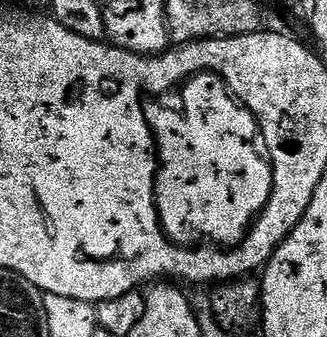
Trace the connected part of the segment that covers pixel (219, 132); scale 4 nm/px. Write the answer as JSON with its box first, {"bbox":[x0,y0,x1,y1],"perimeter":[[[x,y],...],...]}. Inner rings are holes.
{"bbox":[146,70,271,248],"perimeter":[[[217,70],[193,75],[183,90],[183,110],[164,108],[154,96],[146,102],[159,162],[155,194],[161,229],[178,246],[207,242],[230,248],[239,245],[268,203],[271,163],[262,155],[256,118],[233,97]]]}

